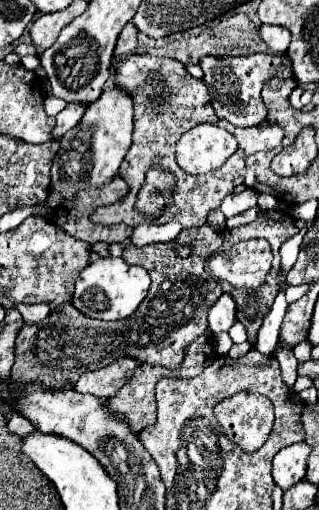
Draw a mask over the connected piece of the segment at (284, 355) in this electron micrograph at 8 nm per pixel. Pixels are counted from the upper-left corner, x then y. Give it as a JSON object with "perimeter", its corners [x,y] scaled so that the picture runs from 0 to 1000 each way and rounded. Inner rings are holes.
{"perimeter":[[[884,680],[884,684],[859,688],[859,700],[865,700],[871,712],[878,712],[878,727],[884,727],[890,751],[903,755],[909,767],[922,767],[922,747],[928,747],[928,739],[934,739],[934,731],[928,731],[934,708],[928,708],[928,700],[915,696],[915,684],[909,684],[909,680]]]}

